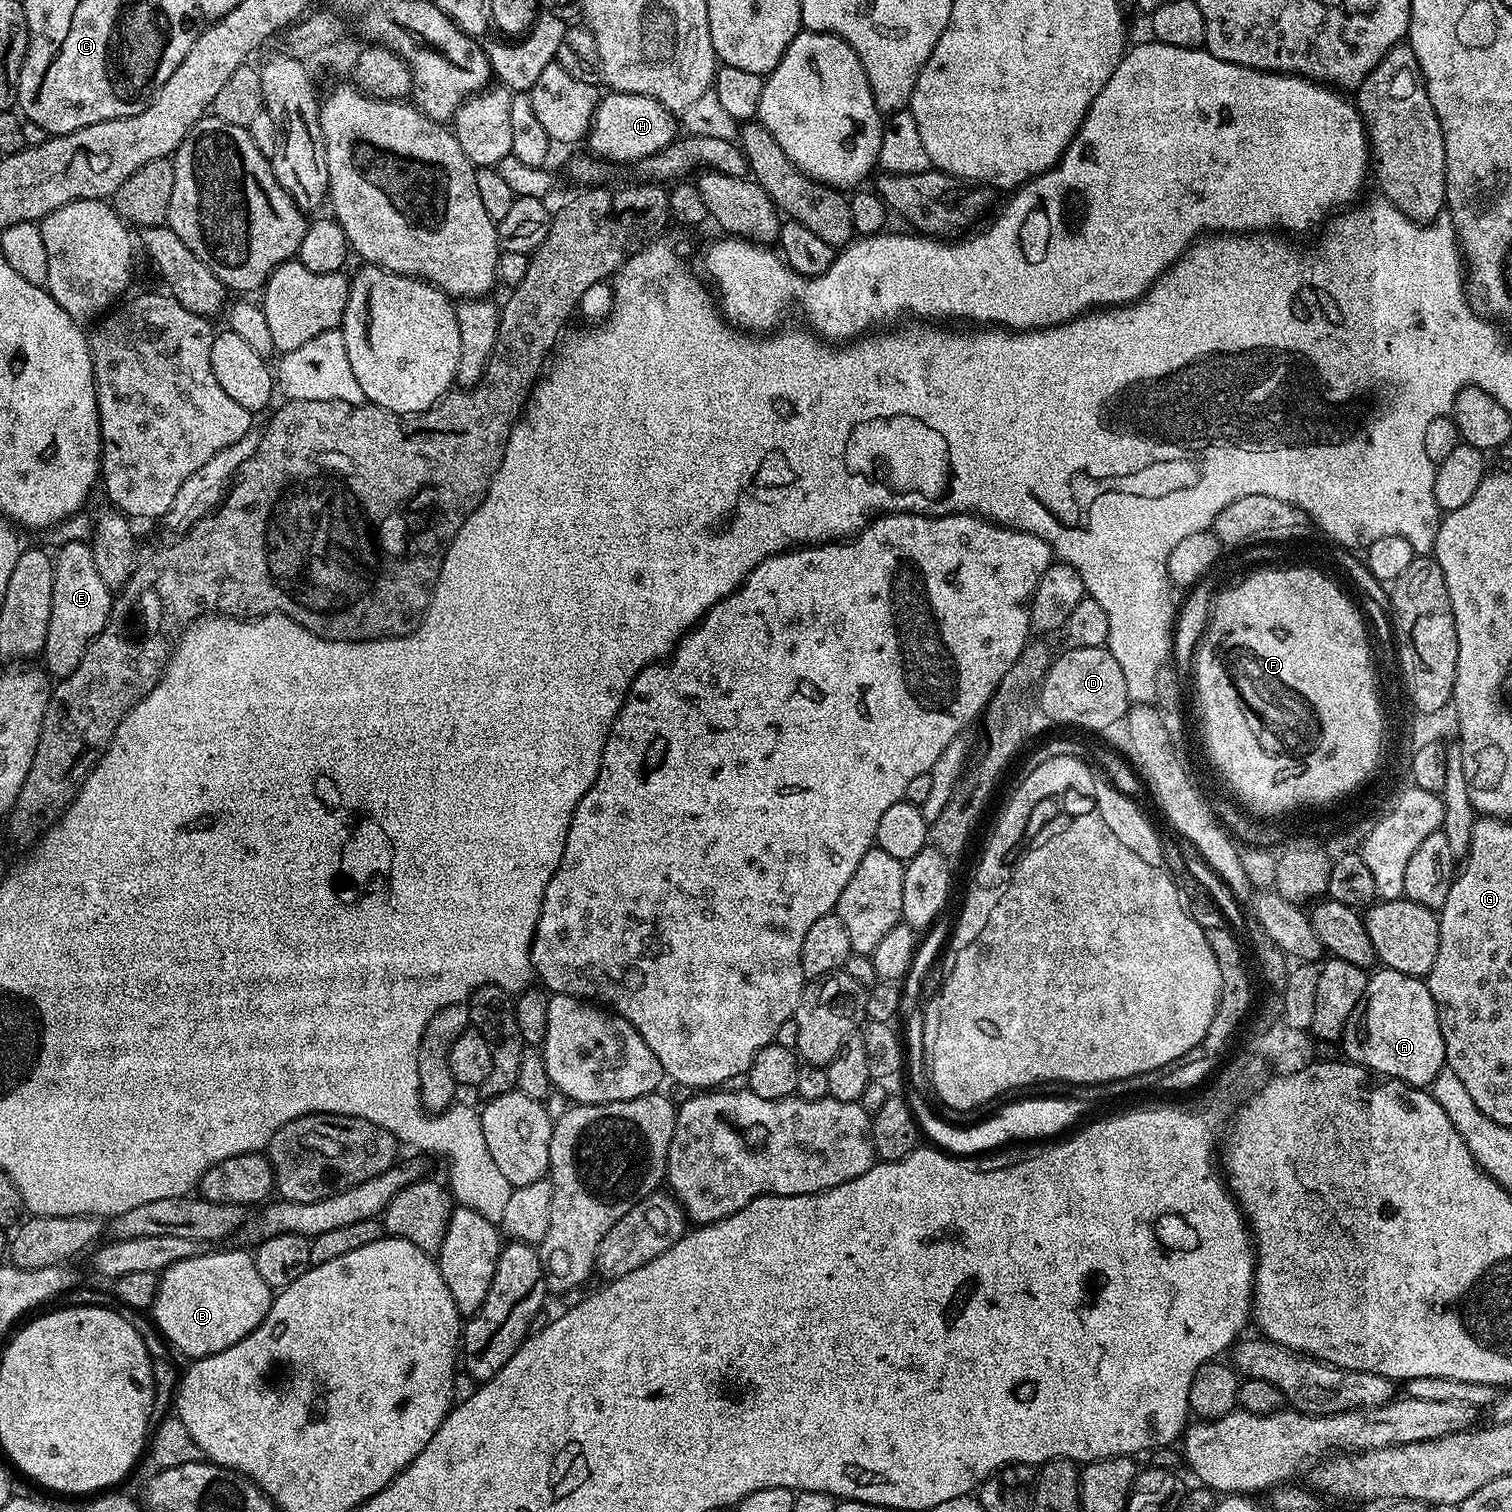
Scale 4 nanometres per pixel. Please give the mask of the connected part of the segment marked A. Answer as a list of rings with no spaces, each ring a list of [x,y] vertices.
[[[1381,967],[1379,971],[1373,971],[1369,975],[1366,990],[1358,1006],[1354,1006],[1354,1014],[1350,1014],[1346,1022],[1342,1037],[1345,1052],[1343,1055],[1351,1063],[1363,1066],[1369,1073],[1381,1072],[1384,1075],[1381,1077],[1391,1078],[1405,1086],[1427,1089],[1436,1079],[1436,1075],[1446,1067],[1444,1039],[1434,998],[1421,977],[1407,976],[1393,968]]]

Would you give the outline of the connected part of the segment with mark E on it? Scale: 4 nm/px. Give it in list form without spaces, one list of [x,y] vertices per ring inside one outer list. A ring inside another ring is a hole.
[[[75,540],[59,545],[57,552],[60,553],[55,553],[54,556],[54,594],[42,664],[53,677],[63,678],[69,676],[82,662],[86,650],[92,645],[92,640],[106,626],[112,613],[114,592],[98,575],[91,543]]]

